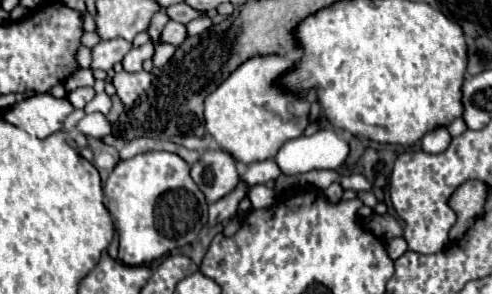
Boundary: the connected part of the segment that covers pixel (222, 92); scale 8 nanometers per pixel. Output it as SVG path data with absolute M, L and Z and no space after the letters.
M257 56L241 64L223 84L205 98L205 130L221 150L237 162L251 164L275 158L287 138L297 138L309 124L309 104L305 98L283 92L277 86L279 74L291 70L293 60L279 56Z

